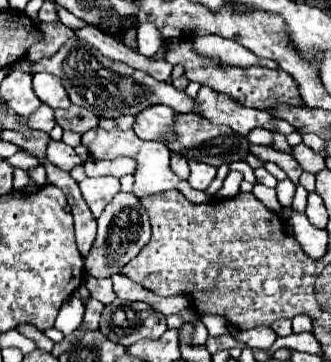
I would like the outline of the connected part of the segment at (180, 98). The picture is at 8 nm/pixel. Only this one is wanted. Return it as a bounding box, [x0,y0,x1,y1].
[31,37,195,119]

